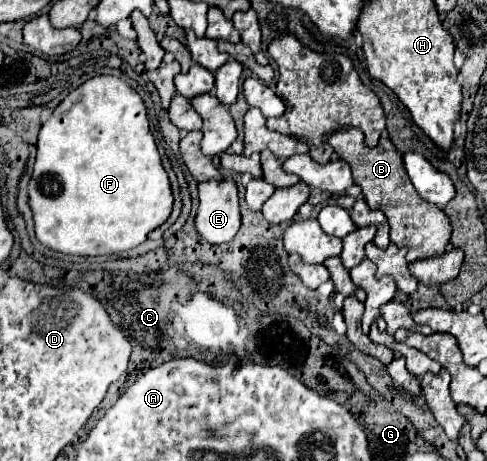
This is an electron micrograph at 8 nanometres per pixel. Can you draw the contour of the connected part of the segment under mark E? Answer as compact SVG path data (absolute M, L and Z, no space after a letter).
M208 180L198 186L200 208L196 216L196 228L210 244L230 242L240 230L240 198L238 186L230 180Z

